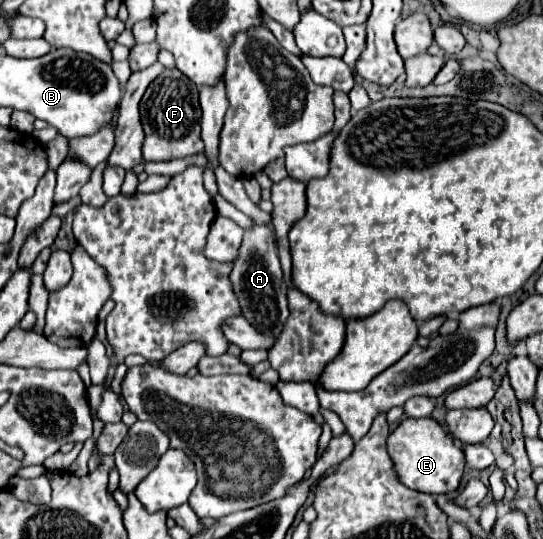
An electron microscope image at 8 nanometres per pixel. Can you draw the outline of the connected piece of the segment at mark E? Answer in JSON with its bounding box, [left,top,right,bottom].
[387,418,465,494]

